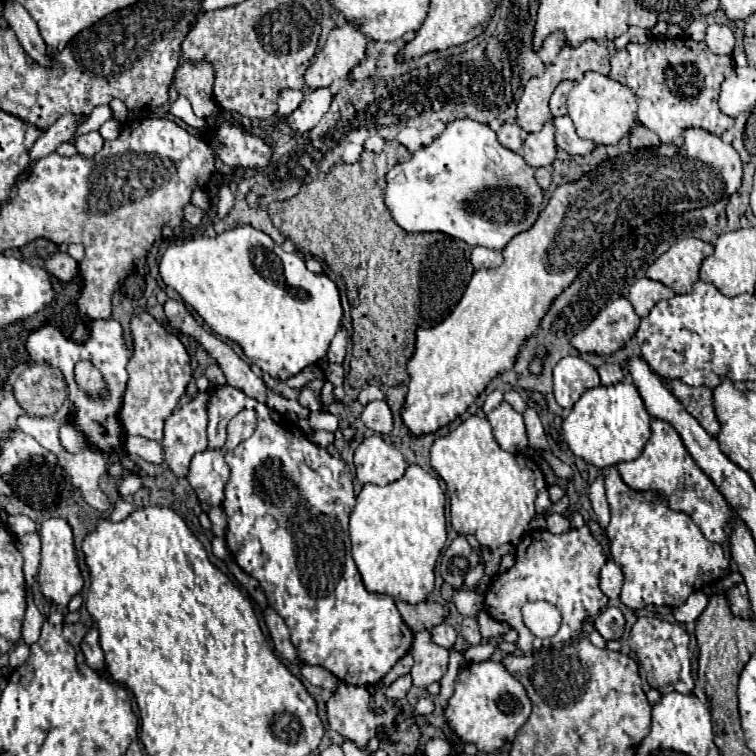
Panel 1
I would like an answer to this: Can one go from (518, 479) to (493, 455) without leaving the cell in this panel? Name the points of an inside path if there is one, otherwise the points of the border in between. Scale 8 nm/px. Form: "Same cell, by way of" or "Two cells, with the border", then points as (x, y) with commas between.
Same cell, by way of (507, 460)

